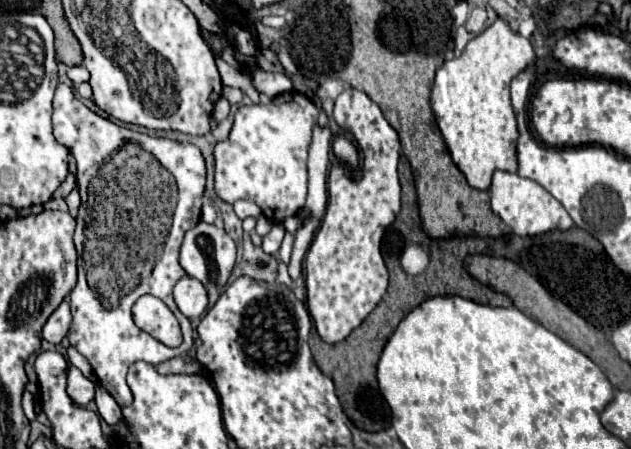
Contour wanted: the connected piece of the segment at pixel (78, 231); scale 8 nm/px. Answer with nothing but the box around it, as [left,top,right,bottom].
[73,219,85,257]

